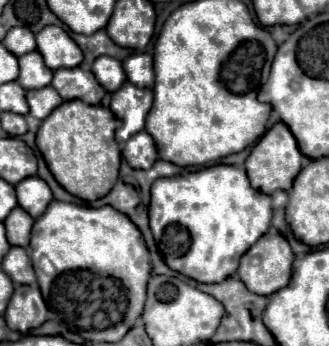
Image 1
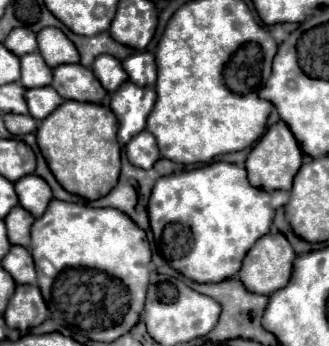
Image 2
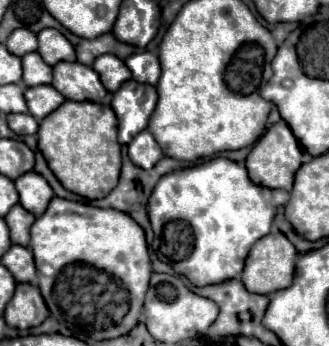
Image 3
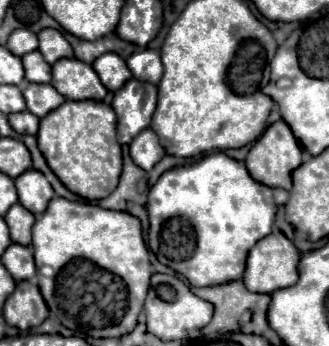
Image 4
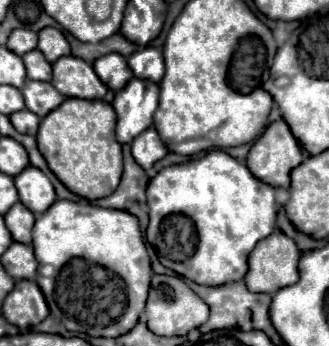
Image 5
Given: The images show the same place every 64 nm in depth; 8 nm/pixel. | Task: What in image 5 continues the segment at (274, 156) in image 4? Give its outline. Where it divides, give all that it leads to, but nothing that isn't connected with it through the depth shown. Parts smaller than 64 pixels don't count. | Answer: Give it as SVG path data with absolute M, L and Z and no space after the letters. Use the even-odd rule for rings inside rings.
M284 120L272 122L250 148L246 166L270 186L290 188L290 172L302 162L302 150Z

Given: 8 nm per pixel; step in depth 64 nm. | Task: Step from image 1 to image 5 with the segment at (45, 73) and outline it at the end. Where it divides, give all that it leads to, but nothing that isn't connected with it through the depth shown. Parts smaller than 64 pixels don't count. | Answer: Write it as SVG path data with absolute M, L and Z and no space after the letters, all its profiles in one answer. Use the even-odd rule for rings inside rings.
M32 50L32 52L24 54L22 60L24 60L24 66L26 66L26 72L28 72L30 80L50 82L52 66L50 66L50 62L44 58L44 54L40 50Z

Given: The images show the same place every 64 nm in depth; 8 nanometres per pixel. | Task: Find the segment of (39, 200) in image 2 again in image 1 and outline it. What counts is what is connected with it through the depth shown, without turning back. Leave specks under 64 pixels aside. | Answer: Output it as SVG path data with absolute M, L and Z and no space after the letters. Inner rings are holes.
M30 176L16 184L16 198L20 208L24 208L32 218L38 218L52 202L52 190L42 178Z

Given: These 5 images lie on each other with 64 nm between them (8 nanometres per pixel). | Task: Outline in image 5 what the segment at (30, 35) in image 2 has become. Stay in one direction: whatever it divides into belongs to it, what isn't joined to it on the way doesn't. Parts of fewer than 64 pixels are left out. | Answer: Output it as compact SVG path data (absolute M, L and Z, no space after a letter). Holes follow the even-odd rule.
M20 28L16 32L12 32L12 36L8 38L8 48L12 52L16 52L18 56L24 56L26 52L34 50L38 44L38 34L32 32L32 30L26 30L26 28Z

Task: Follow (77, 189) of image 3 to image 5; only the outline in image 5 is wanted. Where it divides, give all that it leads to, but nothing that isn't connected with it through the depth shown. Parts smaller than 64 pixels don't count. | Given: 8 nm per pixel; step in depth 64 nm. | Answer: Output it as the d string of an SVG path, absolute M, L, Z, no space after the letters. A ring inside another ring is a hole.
M66 98L42 122L36 134L38 150L46 158L50 170L74 194L86 200L110 196L122 176L122 148L114 136L116 112L102 100Z

